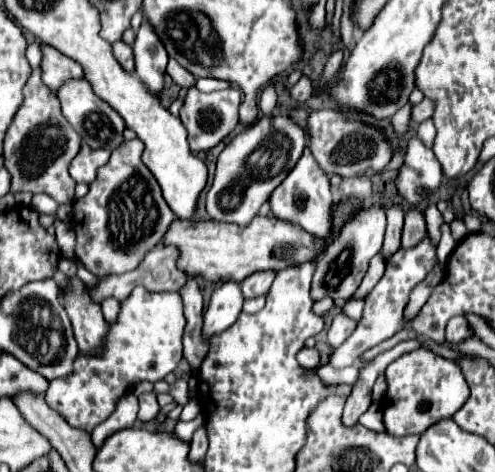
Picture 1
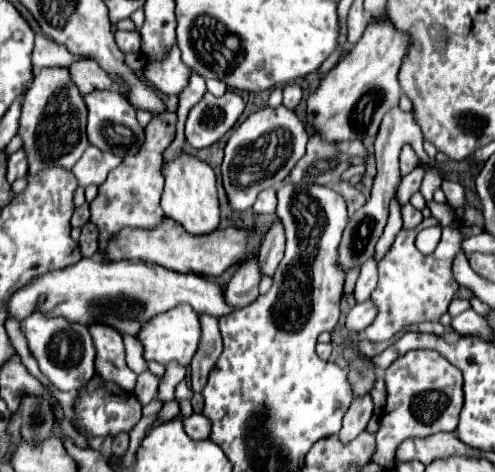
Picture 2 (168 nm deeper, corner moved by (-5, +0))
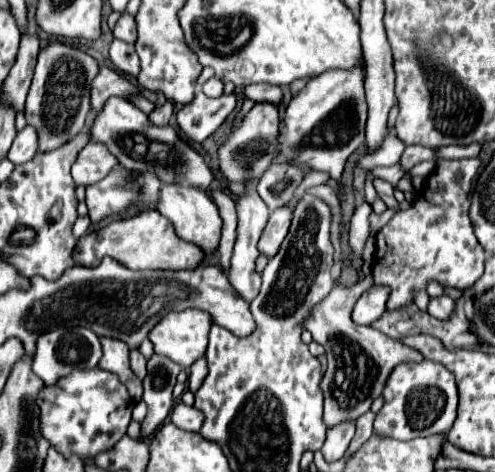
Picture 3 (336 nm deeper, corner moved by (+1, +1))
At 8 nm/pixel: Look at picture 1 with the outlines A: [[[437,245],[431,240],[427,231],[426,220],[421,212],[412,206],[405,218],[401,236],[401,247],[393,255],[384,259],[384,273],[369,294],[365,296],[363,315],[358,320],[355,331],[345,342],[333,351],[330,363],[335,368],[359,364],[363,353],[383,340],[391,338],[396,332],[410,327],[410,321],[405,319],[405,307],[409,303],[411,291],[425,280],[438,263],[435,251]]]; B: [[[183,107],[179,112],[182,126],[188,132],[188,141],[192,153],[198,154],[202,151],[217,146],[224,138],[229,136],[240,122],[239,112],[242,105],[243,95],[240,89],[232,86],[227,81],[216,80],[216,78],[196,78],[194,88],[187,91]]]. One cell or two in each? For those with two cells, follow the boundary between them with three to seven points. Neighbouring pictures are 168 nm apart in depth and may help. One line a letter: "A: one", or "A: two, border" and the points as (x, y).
A: two, border (427, 233), (413, 245), (401, 247)
B: two, border (232, 86), (209, 92), (195, 87)

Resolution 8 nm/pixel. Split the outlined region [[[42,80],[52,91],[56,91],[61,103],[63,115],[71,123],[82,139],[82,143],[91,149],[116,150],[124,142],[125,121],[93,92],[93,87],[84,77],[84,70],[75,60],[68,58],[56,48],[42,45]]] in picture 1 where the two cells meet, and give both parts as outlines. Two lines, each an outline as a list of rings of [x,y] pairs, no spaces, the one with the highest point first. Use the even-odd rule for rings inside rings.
[[[42,45],[40,67],[43,83],[52,91],[59,90],[67,81],[84,78],[82,66],[49,45]]]
[[[85,77],[65,82],[65,85],[61,86],[56,93],[61,103],[63,115],[79,134],[82,143],[87,144],[91,149],[107,151],[116,150],[119,145],[122,145],[124,142],[123,133],[126,129],[125,121],[115,109],[93,92],[93,87]]]

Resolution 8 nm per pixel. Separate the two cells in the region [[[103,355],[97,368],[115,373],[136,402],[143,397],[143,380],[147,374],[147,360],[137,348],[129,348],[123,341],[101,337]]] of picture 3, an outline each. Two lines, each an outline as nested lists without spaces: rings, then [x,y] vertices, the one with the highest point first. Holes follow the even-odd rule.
[[[101,337],[103,355],[98,362],[97,368],[115,373],[120,378],[130,394],[131,399],[136,402],[143,397],[143,380],[135,376],[130,367],[129,346],[123,344],[123,341],[114,340],[108,337]]]
[[[129,348],[129,361],[135,376],[144,380],[147,374],[147,360],[144,358],[141,351],[137,348]]]

